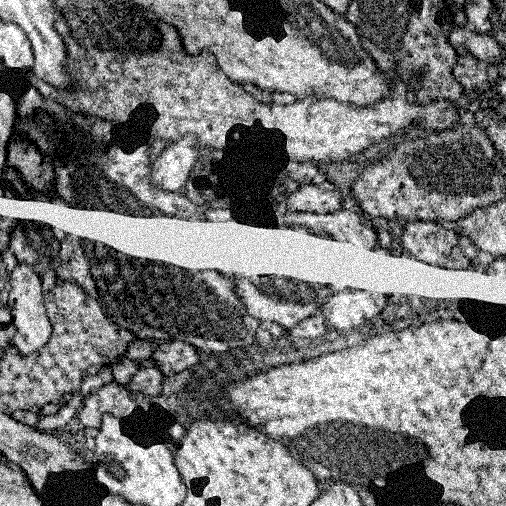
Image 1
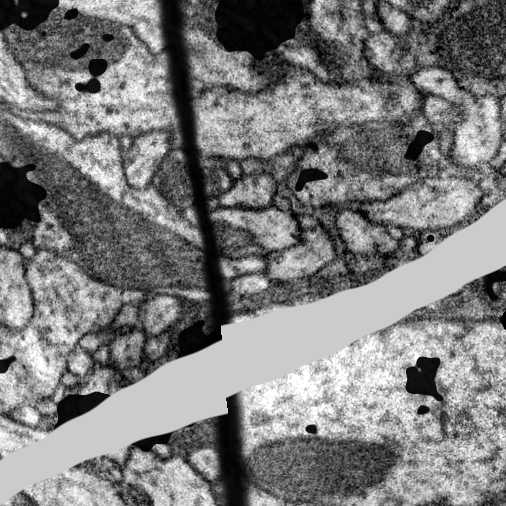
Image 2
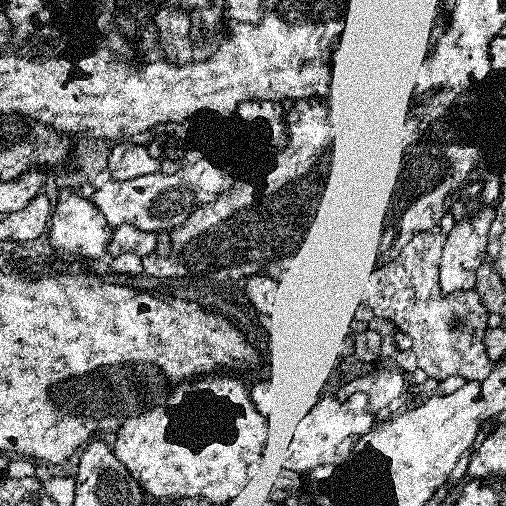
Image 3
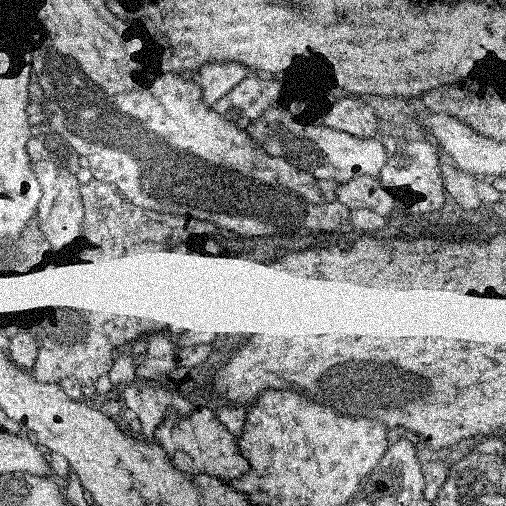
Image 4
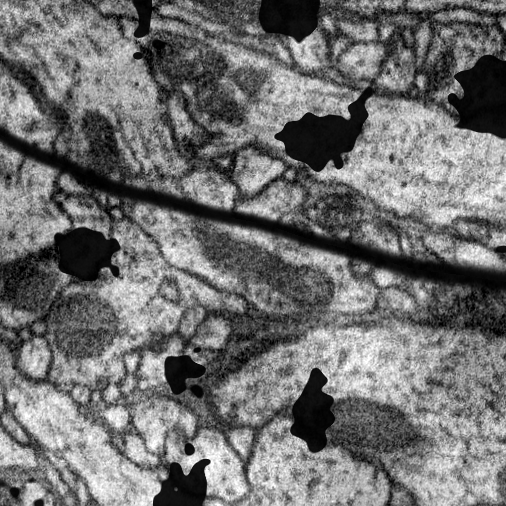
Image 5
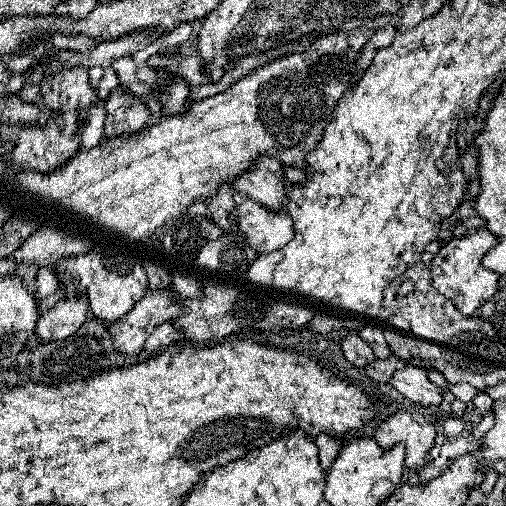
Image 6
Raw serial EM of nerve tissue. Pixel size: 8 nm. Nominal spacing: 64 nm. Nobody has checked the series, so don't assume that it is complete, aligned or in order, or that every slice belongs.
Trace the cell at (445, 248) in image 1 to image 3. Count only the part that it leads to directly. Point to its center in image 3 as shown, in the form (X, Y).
(24, 226)

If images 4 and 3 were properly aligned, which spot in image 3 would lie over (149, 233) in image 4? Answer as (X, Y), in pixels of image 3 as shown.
(389, 288)

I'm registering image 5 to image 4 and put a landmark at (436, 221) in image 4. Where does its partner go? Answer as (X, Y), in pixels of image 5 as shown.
(462, 293)

